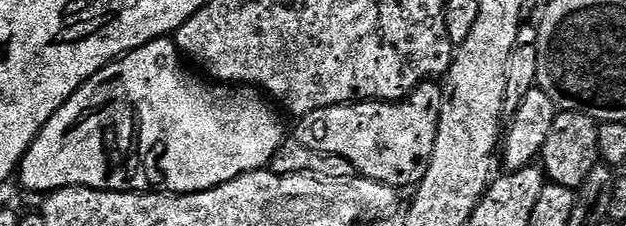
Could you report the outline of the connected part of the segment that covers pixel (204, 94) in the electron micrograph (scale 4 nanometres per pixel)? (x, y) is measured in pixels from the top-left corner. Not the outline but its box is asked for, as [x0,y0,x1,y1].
[20,38,284,195]

